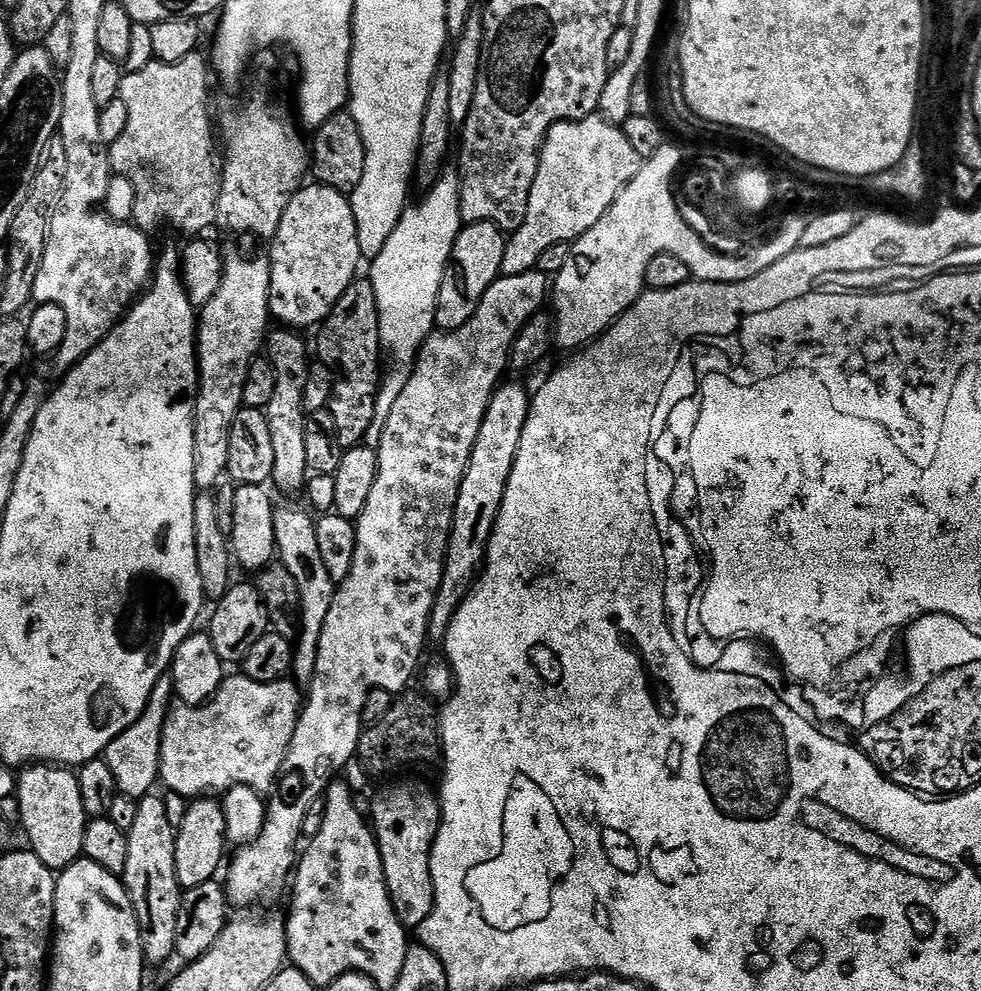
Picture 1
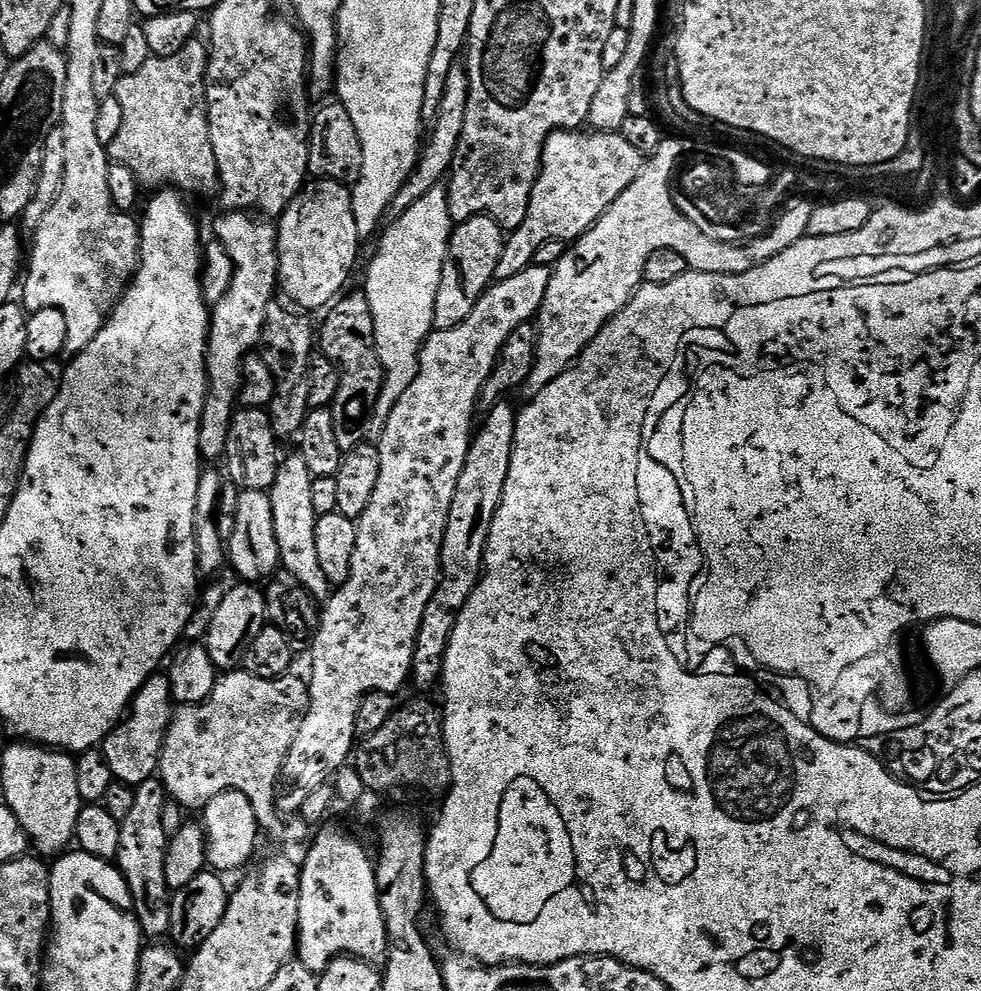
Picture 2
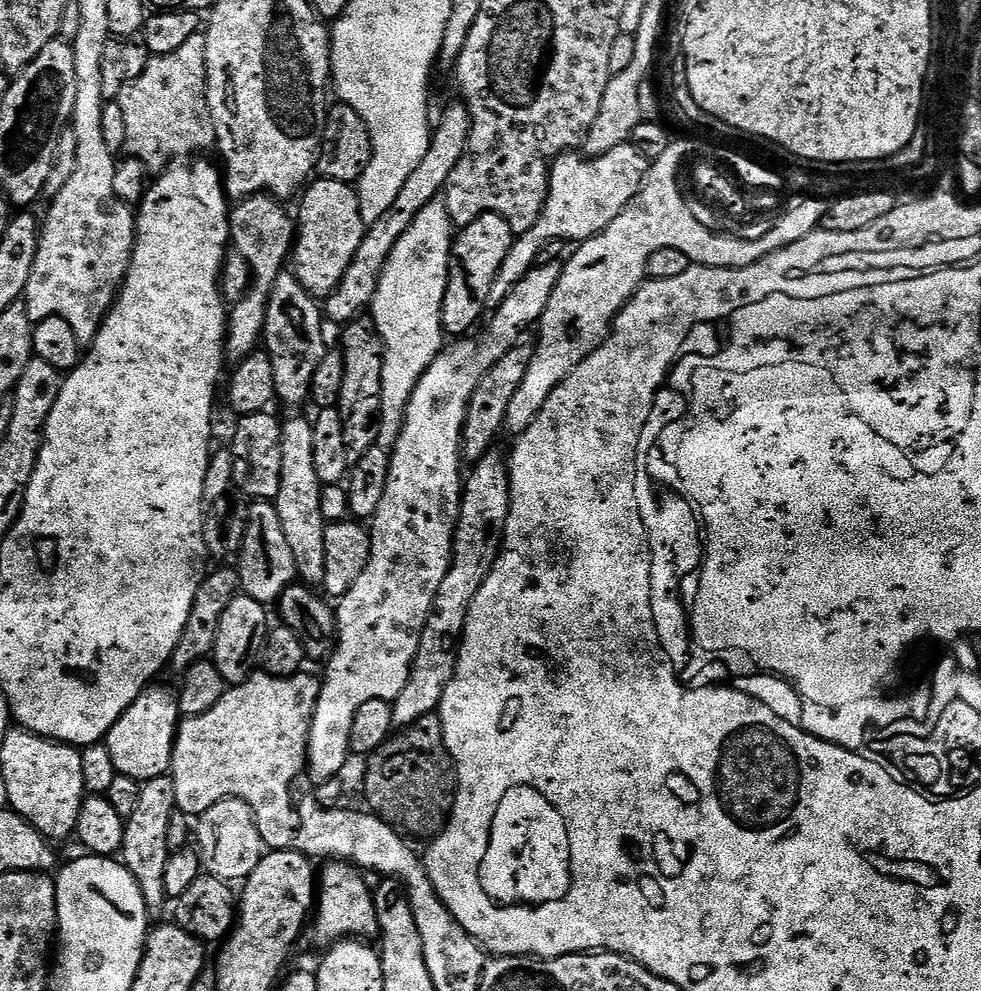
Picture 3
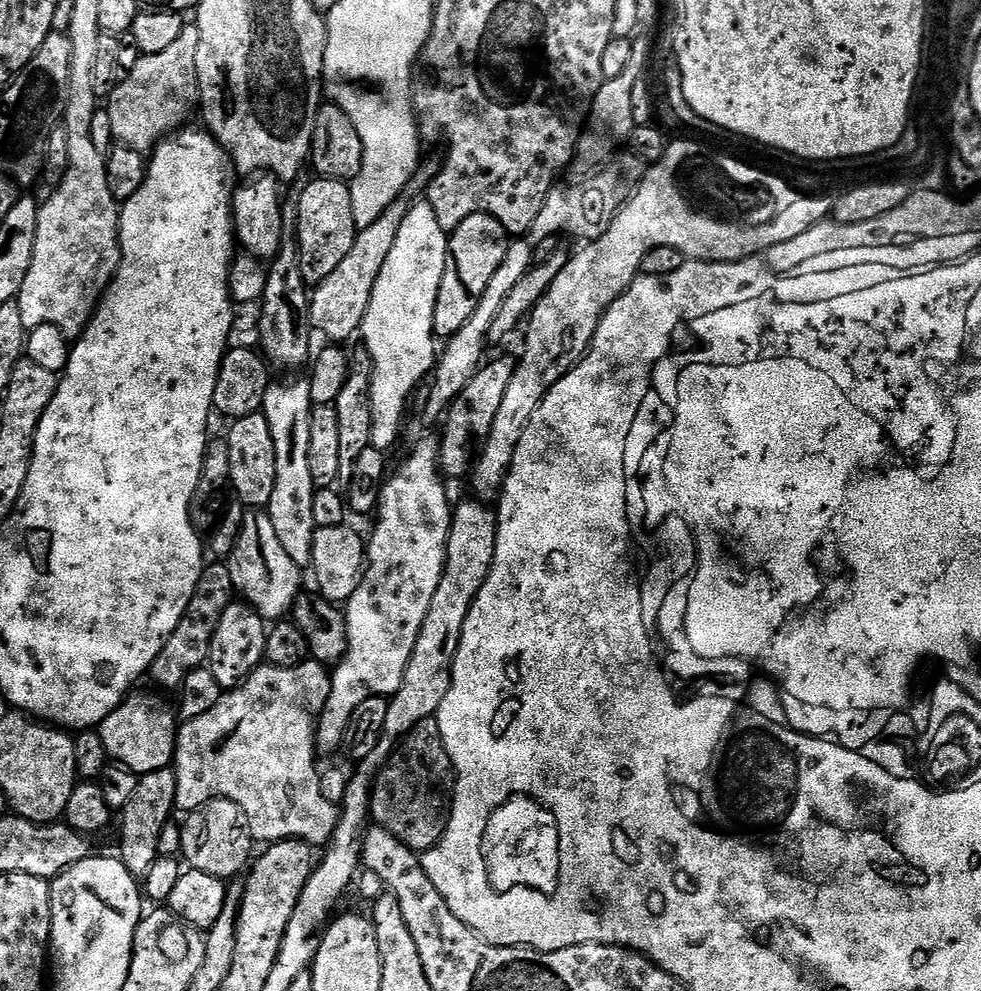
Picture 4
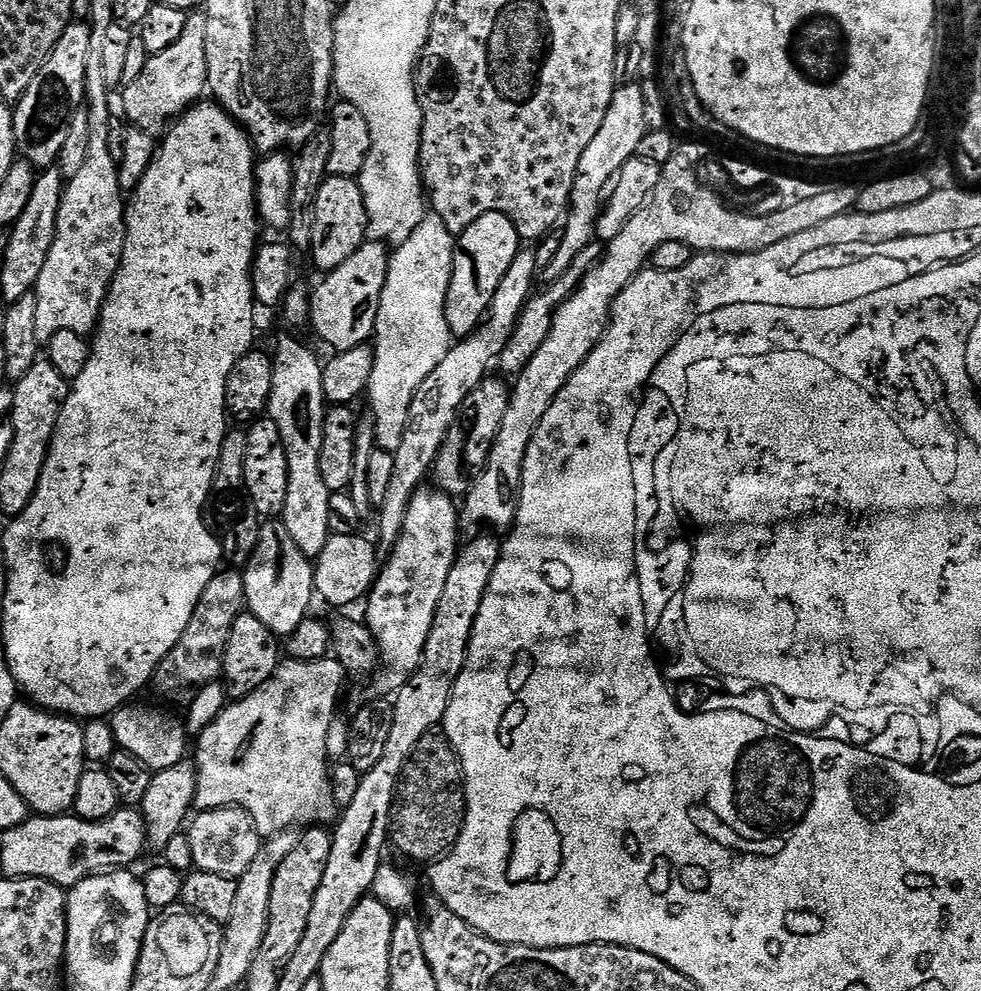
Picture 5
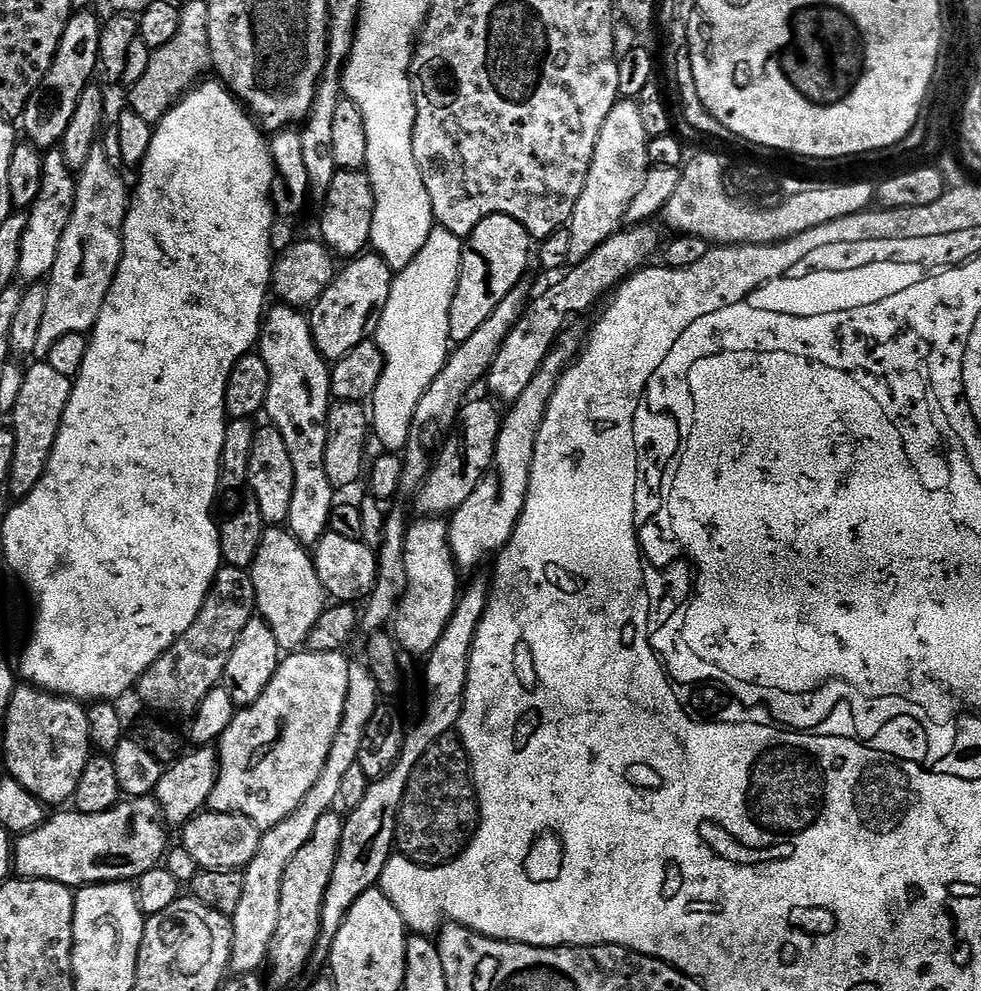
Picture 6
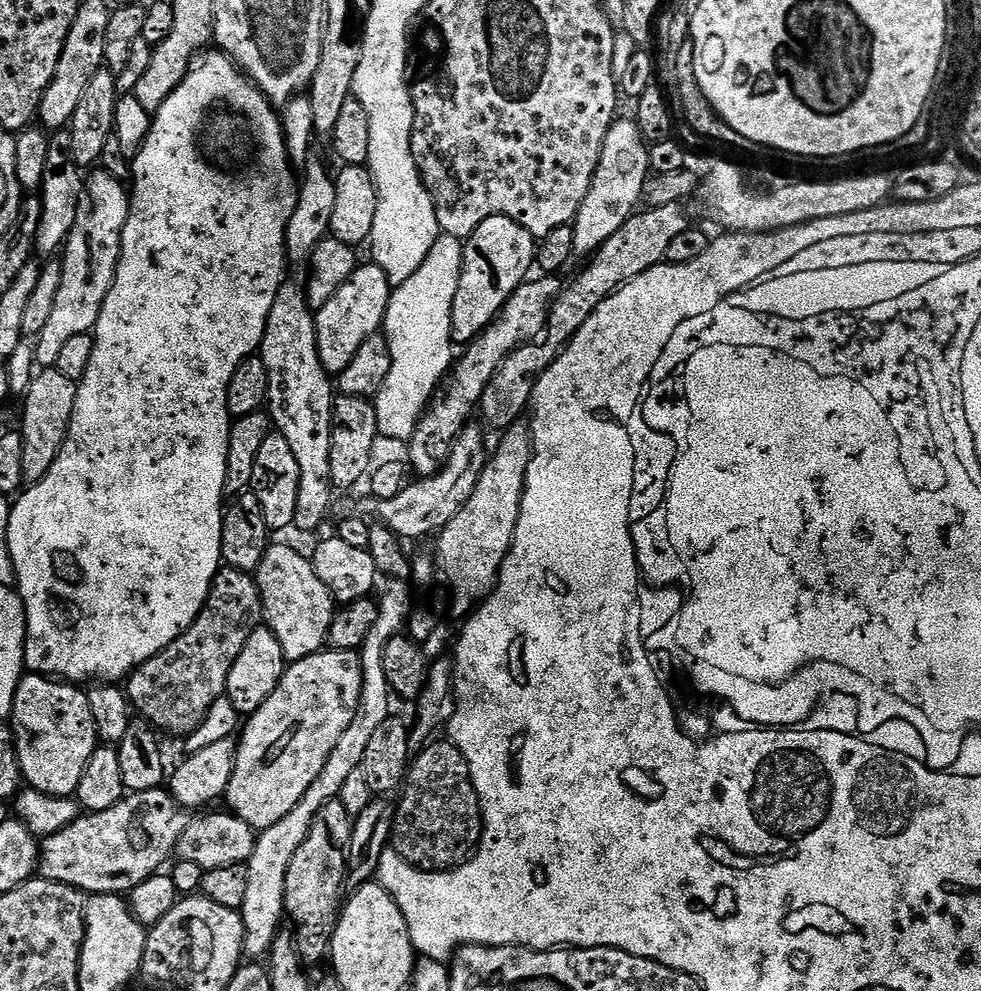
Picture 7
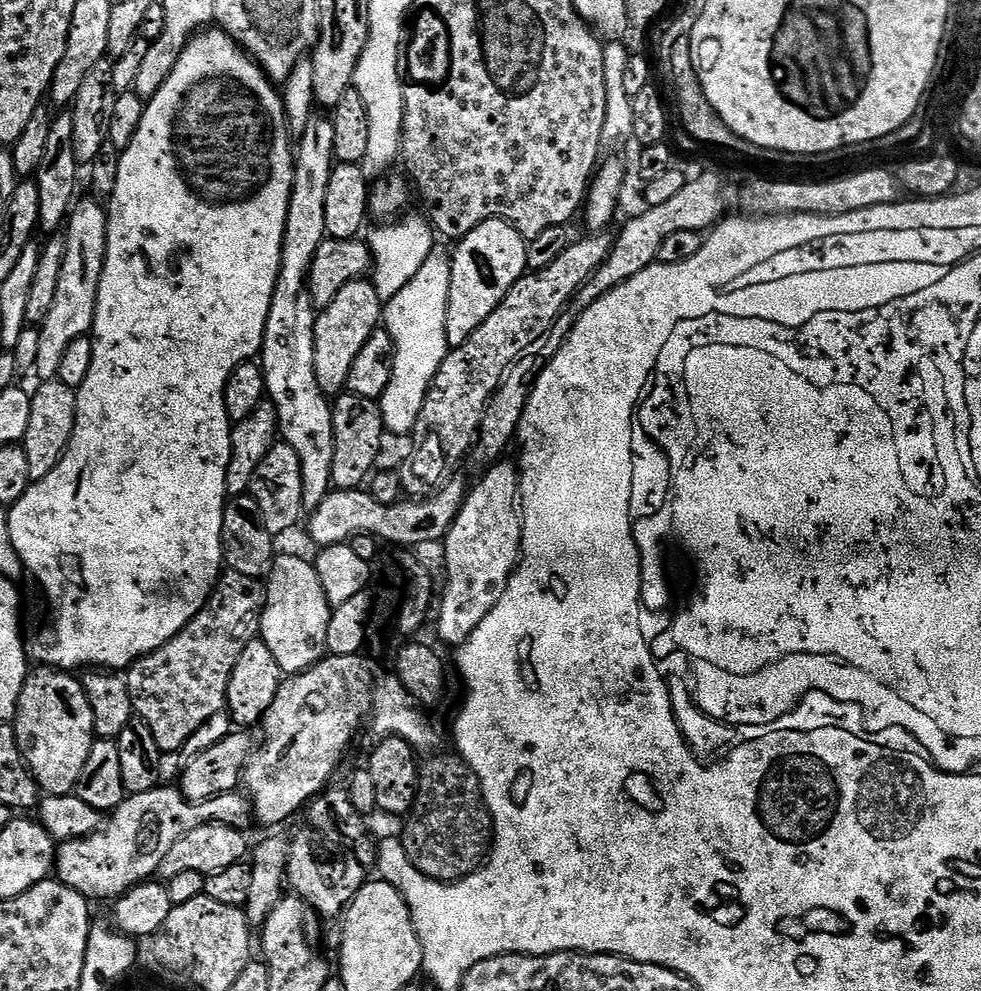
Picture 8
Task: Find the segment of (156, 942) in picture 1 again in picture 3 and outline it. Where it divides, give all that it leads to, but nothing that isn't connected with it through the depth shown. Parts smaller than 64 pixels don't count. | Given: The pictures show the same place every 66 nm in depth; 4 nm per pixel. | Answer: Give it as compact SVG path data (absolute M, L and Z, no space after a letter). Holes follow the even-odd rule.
M171 775L155 777L141 787L138 806L132 816L127 817L124 826L124 847L122 863L134 874L149 909L156 910L166 901L164 875L170 851L167 846L167 831L172 812L176 811L176 794Z

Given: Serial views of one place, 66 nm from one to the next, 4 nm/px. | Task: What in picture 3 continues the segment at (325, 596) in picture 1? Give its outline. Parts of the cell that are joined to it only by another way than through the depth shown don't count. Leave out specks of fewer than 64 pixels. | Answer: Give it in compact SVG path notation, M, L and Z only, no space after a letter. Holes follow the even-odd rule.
M292 418L281 425L282 480L279 483L275 506L282 532L294 554L297 575L310 586L323 585L325 580L326 521L321 514L321 482L314 470L313 430L311 421Z

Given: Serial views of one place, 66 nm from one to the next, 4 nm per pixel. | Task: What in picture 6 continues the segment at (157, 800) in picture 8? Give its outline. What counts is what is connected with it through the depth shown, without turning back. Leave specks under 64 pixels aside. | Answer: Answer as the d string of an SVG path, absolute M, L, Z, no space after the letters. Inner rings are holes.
M152 796L125 799L108 812L82 814L75 810L60 810L57 816L45 819L44 824L33 832L23 833L18 840L18 859L14 872L21 880L49 880L79 890L90 884L123 884L136 882L142 874L157 867L165 859L170 848L169 825L164 822L160 804Z

